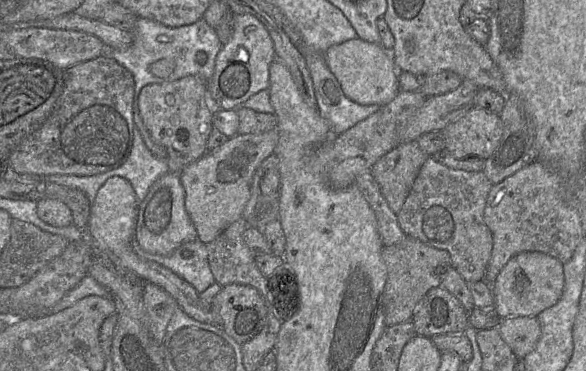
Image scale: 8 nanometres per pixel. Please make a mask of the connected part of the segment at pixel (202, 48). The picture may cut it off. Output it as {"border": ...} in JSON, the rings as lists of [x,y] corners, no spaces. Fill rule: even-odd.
{"border":[[[138,18],[134,29],[131,32],[133,34],[133,43],[127,49],[114,50],[113,58],[116,62],[129,70],[134,77],[135,91],[133,101],[133,122],[135,127],[138,129],[144,143],[151,153],[160,159],[167,159],[167,152],[165,148],[153,140],[149,131],[144,125],[138,107],[139,93],[141,89],[148,84],[174,81],[189,75],[198,76],[207,82],[205,100],[210,111],[213,114],[217,113],[220,108],[216,106],[211,97],[208,90],[208,80],[213,75],[216,57],[223,45],[218,38],[216,29],[208,25],[203,18],[193,24],[180,27],[167,27],[151,19]],[[199,52],[204,52],[207,55],[207,60],[204,64],[198,63],[196,59]],[[169,57],[174,59],[175,69],[173,72],[167,78],[154,76],[150,72],[151,65],[161,59]]]}

